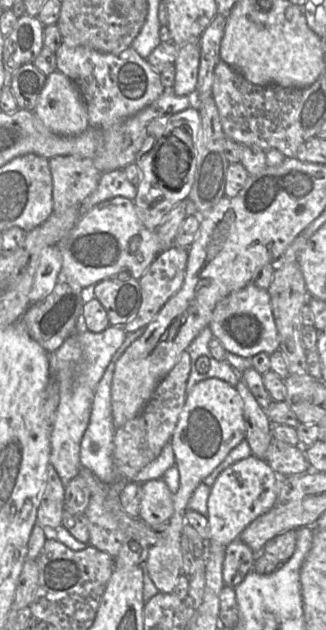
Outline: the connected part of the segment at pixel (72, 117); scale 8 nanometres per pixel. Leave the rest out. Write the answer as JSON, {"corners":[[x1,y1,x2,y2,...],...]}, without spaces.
{"corners":[[58,70,46,77,33,112,49,130,59,135,79,135,89,127,79,88]]}

